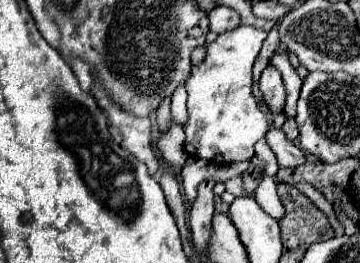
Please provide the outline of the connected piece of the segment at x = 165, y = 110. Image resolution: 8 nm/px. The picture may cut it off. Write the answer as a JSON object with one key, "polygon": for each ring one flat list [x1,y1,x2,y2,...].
{"polygon":[[165,97,165,99,161,101,161,107,157,109,157,121,159,121,159,129,167,127,167,121,169,121,169,115,171,115,171,111,169,111,169,103,171,103,171,99,169,99,169,97]]}

